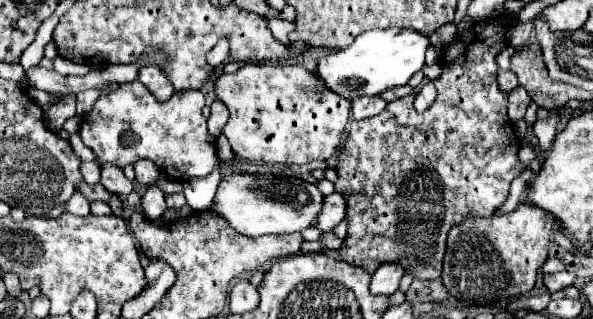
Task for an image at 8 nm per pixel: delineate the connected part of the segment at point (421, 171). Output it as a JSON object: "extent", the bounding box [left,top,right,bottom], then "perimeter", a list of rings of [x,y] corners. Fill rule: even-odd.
{"extent":[335,16,527,278],"perimeter":[[[493,16],[475,22],[467,32],[459,32],[455,40],[445,46],[443,74],[433,80],[437,100],[425,112],[413,108],[415,94],[409,94],[389,102],[379,116],[361,122],[353,120],[349,124],[349,138],[343,142],[335,164],[339,176],[335,190],[347,198],[349,206],[349,234],[345,248],[339,250],[341,260],[369,274],[383,262],[397,262],[415,278],[439,278],[447,232],[455,224],[461,224],[465,216],[491,216],[503,206],[513,178],[527,168],[517,156],[521,142],[507,116],[507,94],[495,86],[495,74],[499,70],[495,56],[507,46],[505,36],[515,24],[515,16]]]}

